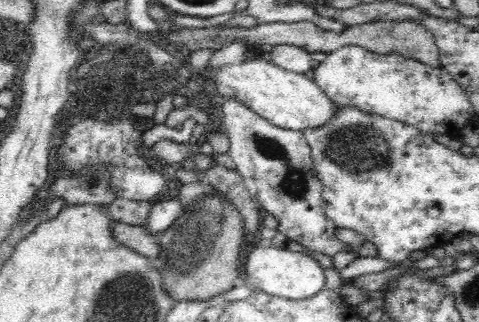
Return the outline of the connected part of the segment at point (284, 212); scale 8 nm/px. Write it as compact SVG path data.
M229 98L224 99L222 111L223 131L229 140L228 154L257 207L277 219L277 232L310 252L334 256L343 251L346 245L333 235L335 225L324 213L321 182L313 169L302 131L275 127L241 102Z

